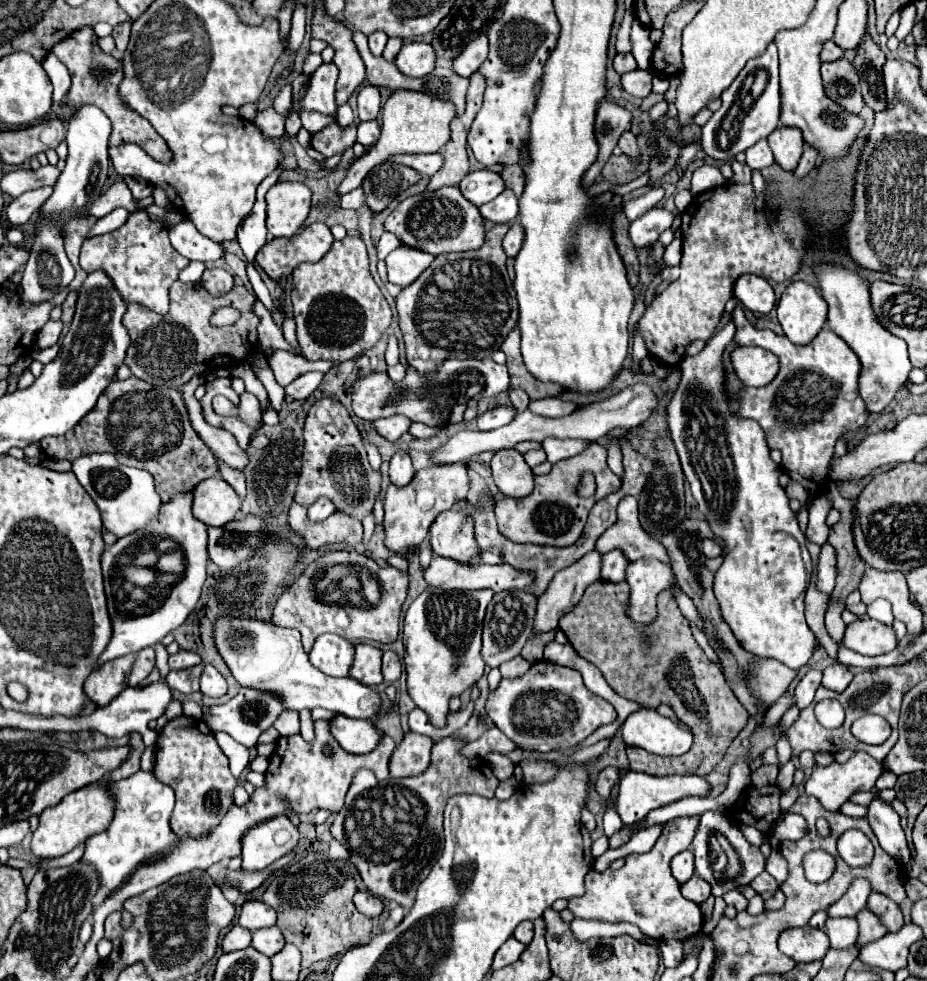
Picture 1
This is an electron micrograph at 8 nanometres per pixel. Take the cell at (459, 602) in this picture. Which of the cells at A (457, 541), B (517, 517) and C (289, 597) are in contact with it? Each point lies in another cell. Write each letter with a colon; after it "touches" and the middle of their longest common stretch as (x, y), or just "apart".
A: apart
B: apart
C: touches (401, 621)

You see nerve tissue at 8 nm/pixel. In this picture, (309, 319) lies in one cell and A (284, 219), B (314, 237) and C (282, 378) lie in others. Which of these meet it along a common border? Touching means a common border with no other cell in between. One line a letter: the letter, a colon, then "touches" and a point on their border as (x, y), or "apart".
A: apart
B: touches (313, 261)
C: touches (316, 360)

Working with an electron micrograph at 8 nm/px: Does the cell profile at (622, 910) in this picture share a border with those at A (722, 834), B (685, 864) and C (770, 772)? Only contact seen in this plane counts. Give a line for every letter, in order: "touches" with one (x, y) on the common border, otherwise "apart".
A: touches (694, 833)
B: touches (670, 865)
C: apart

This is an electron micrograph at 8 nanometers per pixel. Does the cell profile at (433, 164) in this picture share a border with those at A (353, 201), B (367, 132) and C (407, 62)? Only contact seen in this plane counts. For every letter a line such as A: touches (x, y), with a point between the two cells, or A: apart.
A: apart
B: apart
C: apart

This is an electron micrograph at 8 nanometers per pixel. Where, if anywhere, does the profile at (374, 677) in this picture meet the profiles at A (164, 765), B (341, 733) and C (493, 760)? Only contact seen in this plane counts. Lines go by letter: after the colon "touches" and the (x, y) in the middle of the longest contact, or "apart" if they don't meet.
A: apart
B: apart
C: apart

